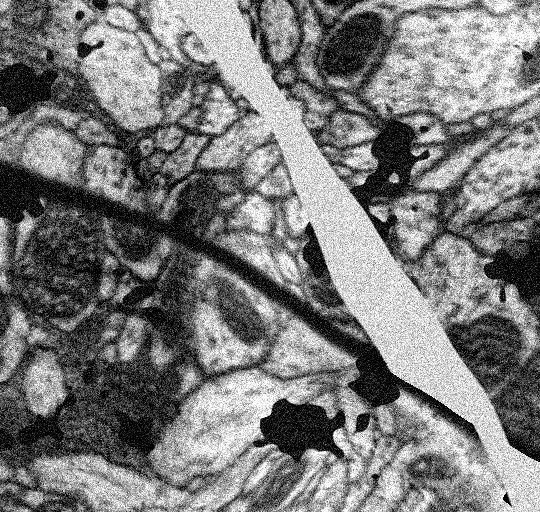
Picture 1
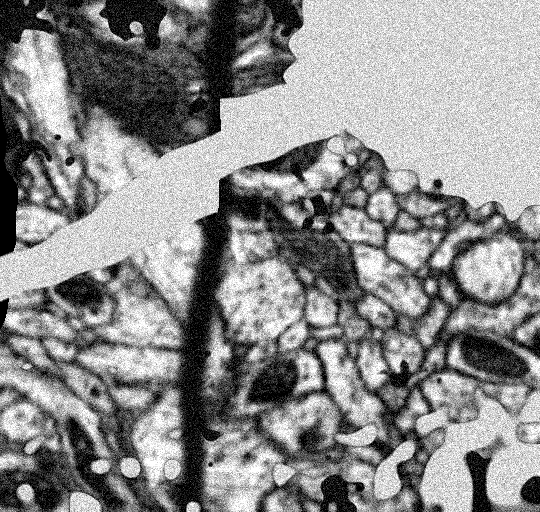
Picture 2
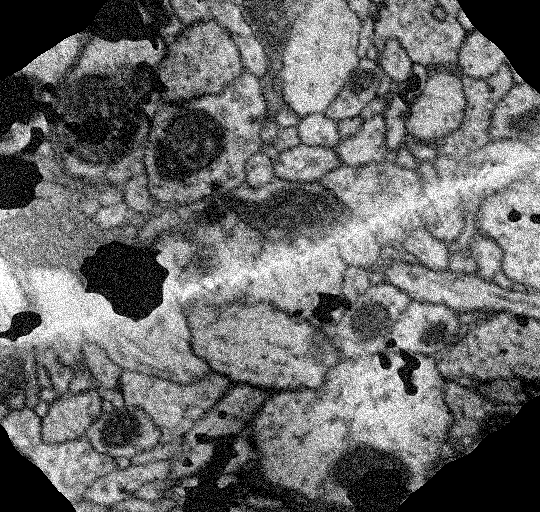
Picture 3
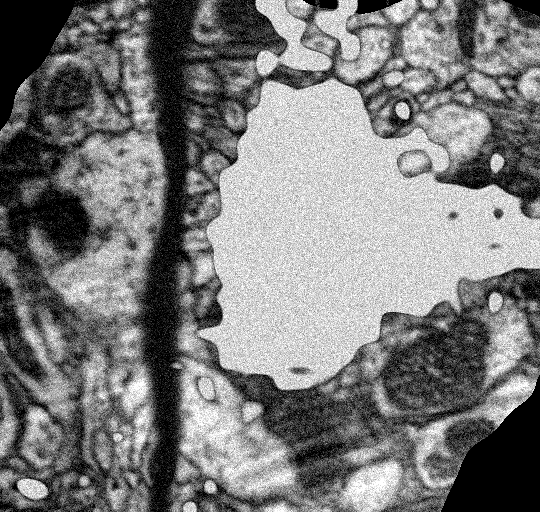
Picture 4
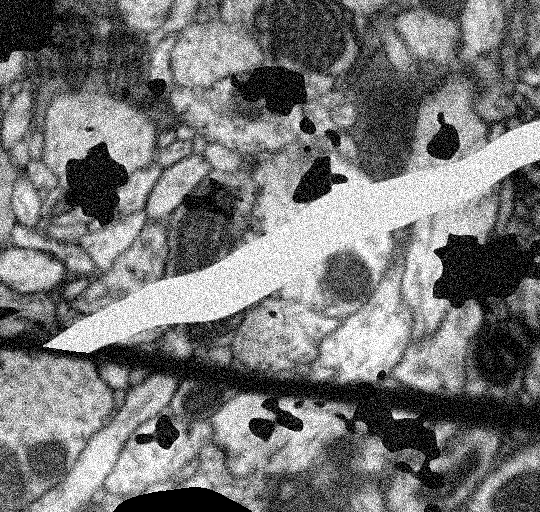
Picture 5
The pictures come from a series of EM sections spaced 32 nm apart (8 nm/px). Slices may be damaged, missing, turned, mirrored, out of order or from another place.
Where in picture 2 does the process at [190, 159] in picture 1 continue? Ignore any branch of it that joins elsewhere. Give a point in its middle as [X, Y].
[353, 225]

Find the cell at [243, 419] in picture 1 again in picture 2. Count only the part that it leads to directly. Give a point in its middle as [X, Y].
[169, 247]

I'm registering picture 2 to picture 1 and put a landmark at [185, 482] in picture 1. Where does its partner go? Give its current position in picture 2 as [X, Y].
[92, 173]

